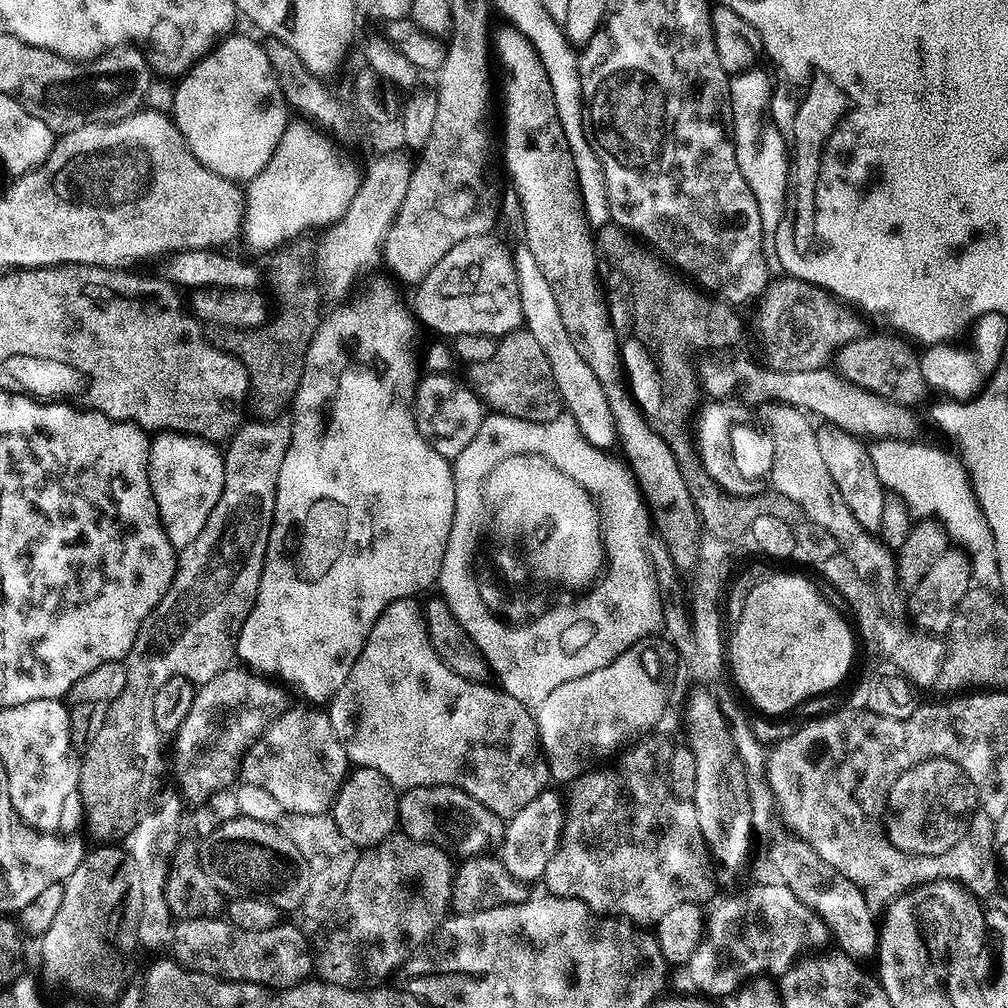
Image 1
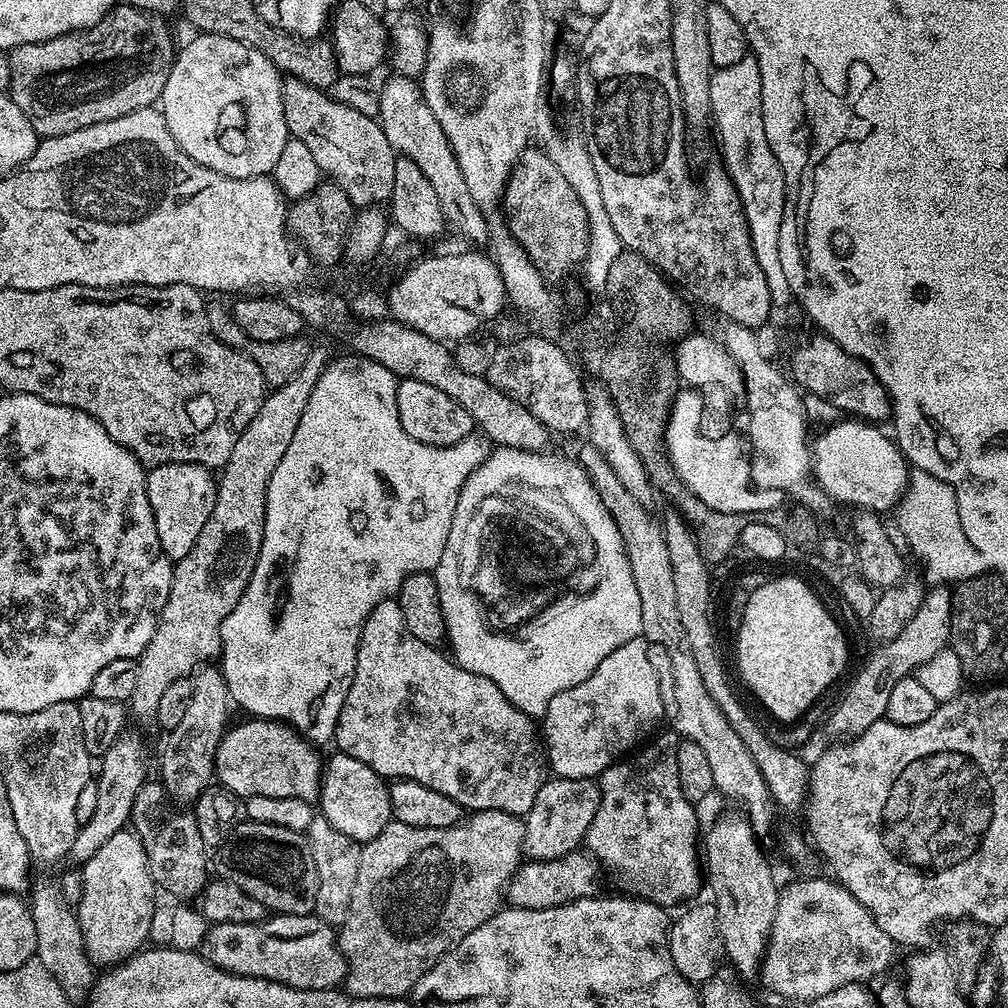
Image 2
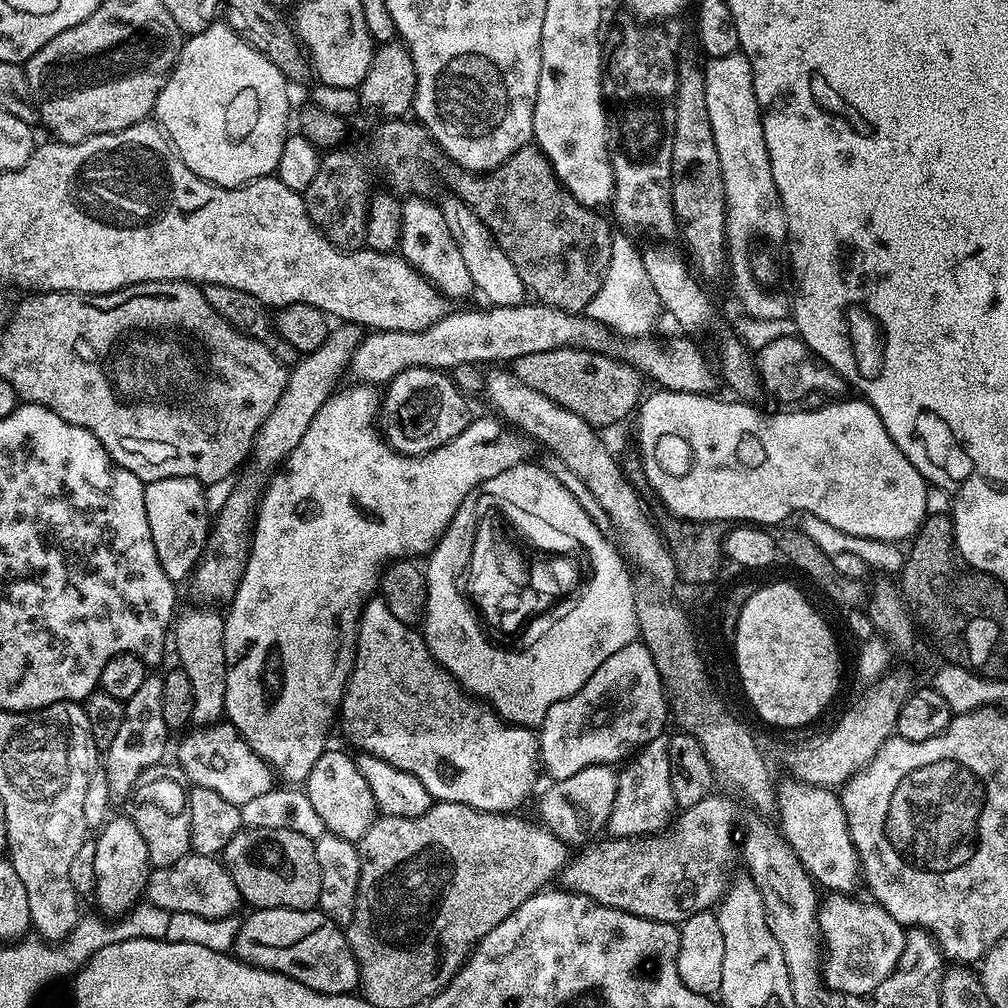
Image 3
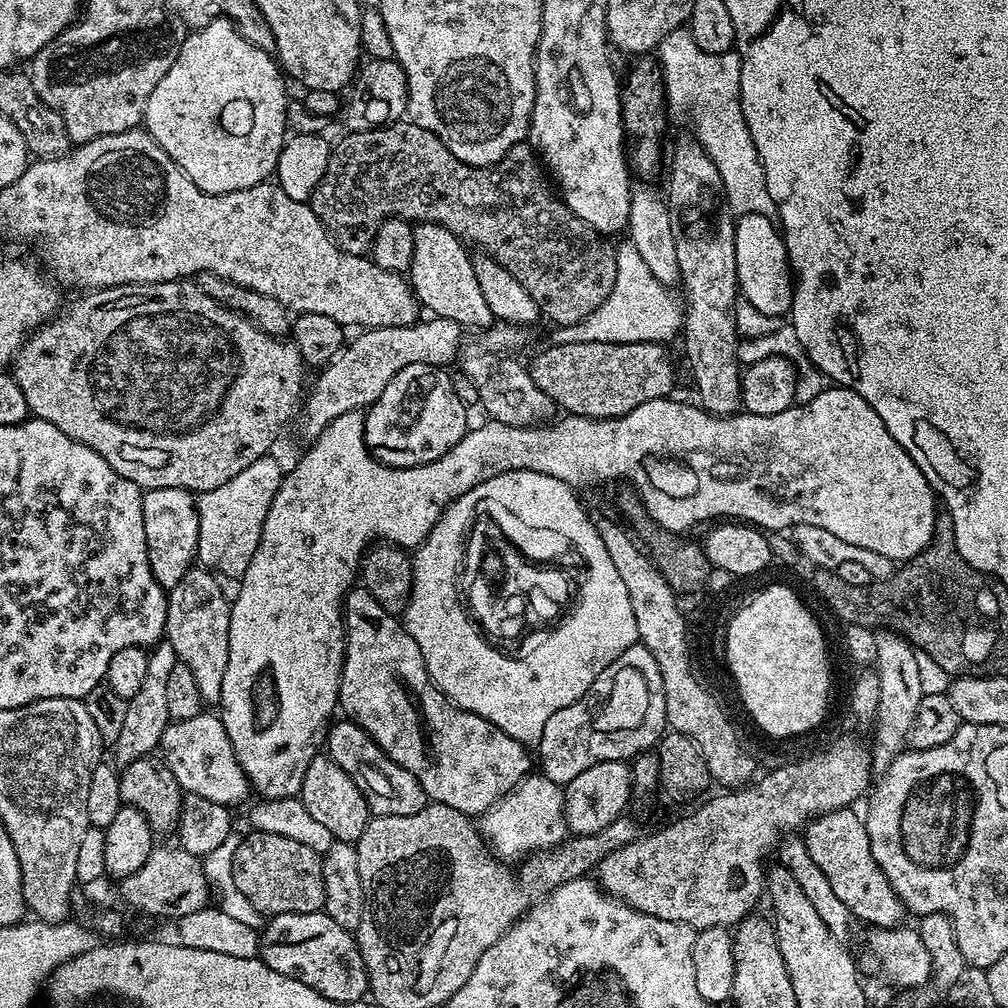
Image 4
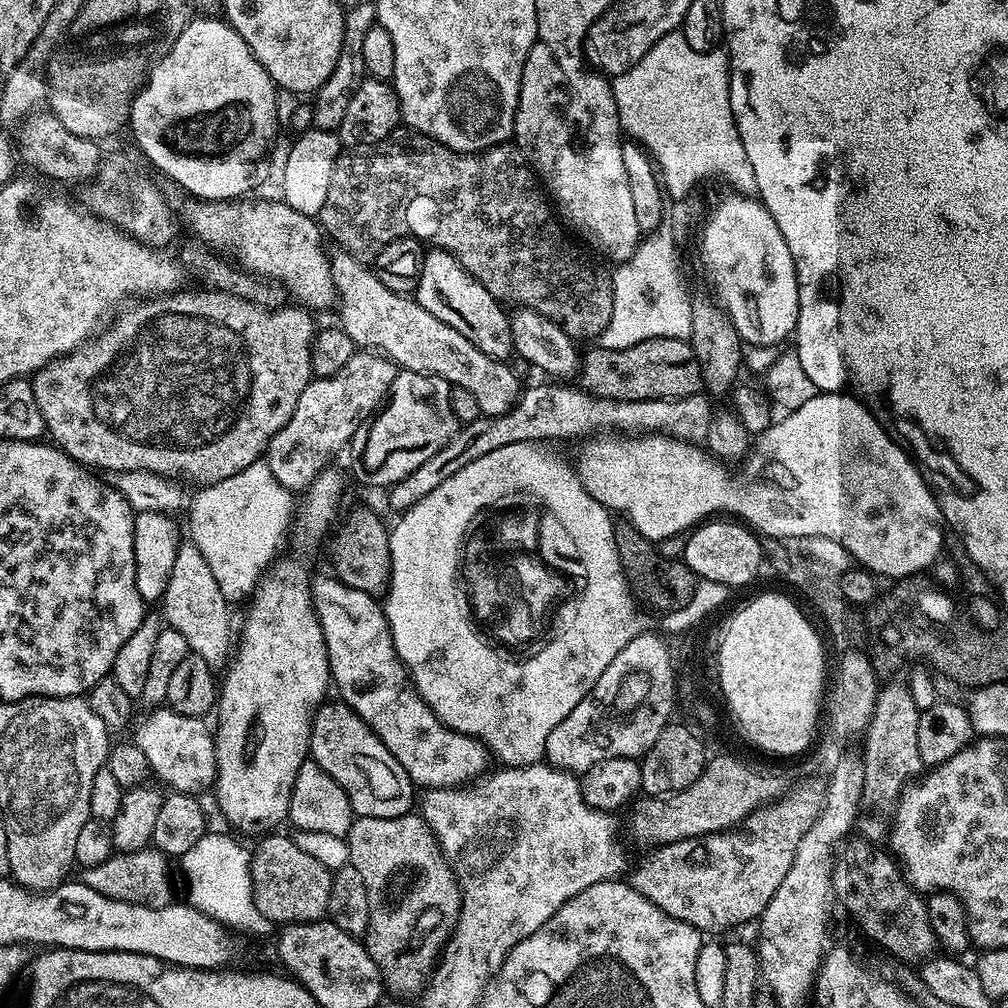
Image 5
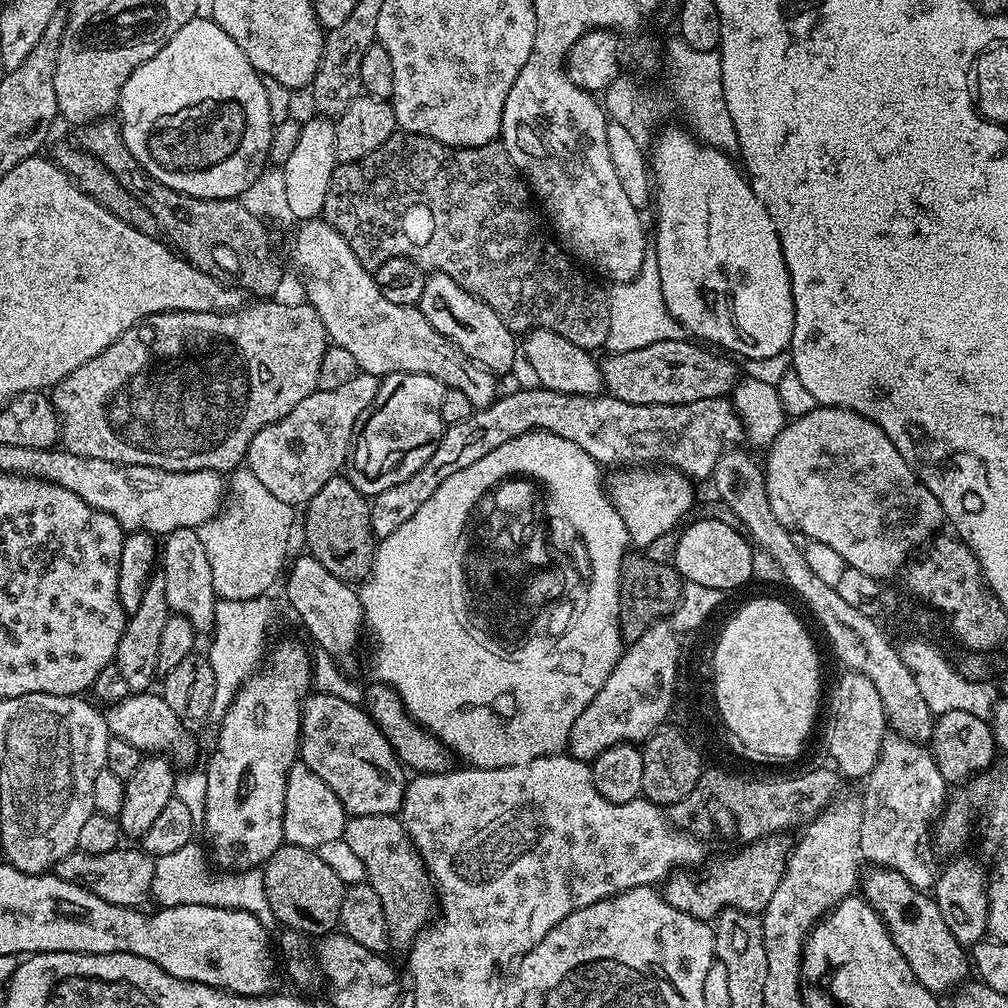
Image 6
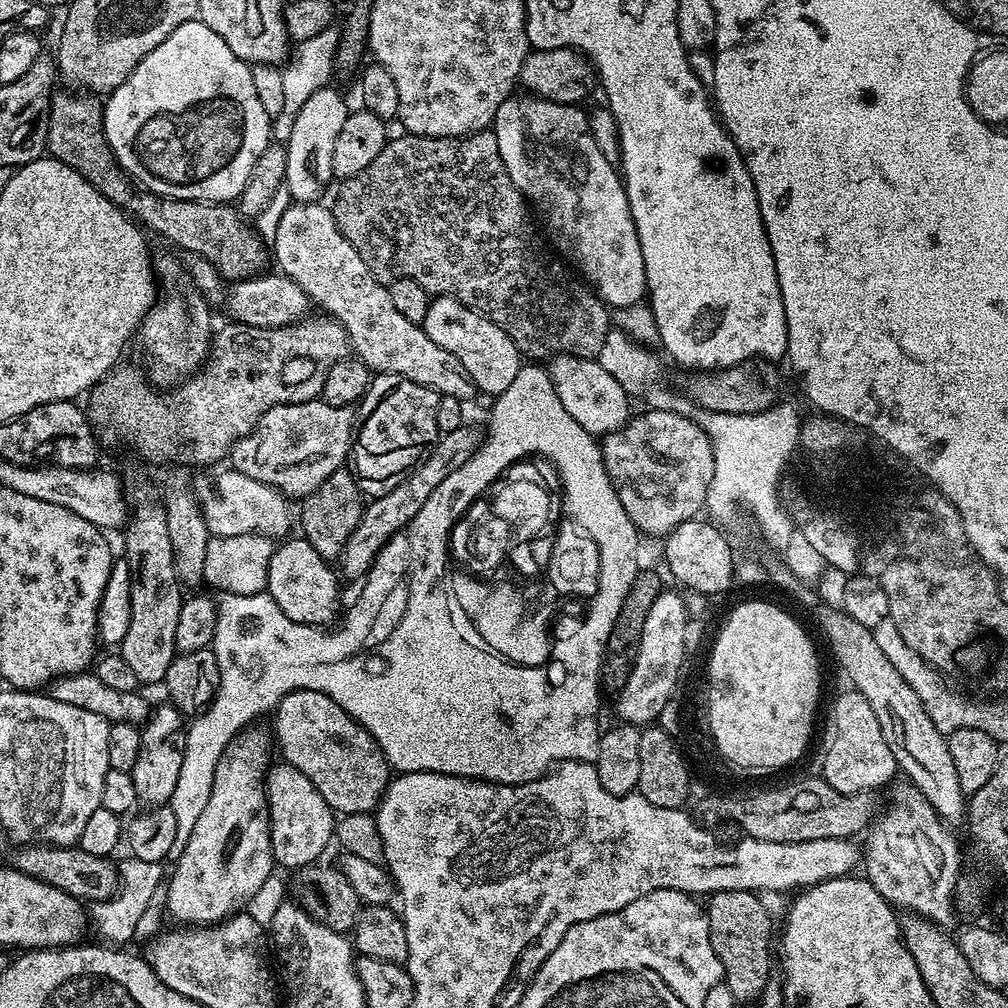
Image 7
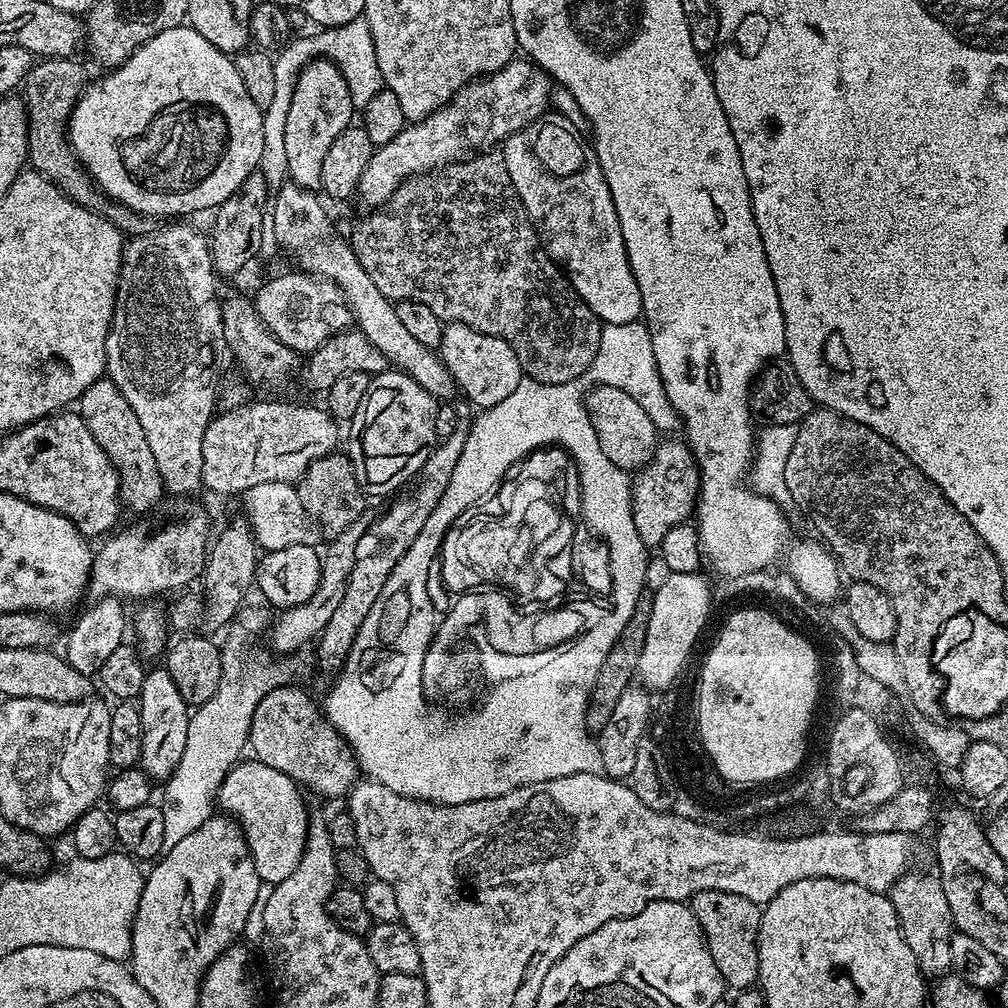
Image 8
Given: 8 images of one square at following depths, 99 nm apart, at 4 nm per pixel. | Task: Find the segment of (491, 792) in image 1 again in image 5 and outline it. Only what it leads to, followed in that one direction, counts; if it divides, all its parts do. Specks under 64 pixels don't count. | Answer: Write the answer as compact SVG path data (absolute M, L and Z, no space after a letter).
M320 576L317 580L315 577L311 581L312 604L326 638L332 684L335 691L336 688L340 691L337 692L339 699L354 709L358 718L374 730L386 750L402 762L413 785L420 787L421 784L424 790L458 788L467 785L470 782L467 780L483 777L489 771L489 748L473 736L447 728L421 698L396 653L388 616L381 601L328 576Z

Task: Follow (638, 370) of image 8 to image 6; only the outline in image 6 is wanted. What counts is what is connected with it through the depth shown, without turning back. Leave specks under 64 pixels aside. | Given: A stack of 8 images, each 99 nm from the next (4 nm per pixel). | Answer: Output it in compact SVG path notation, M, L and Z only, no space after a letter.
M645 255L640 273L625 284L616 284L613 289L608 301L610 334L606 348L609 353L642 350L642 346L654 346L654 342L685 339L683 326L670 314L662 296L662 282L655 255Z

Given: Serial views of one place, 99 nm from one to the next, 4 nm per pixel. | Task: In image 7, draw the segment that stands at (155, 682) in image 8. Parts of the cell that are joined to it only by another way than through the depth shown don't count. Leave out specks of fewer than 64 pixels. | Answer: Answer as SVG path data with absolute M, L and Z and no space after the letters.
M161 704L161 708L151 709L143 725L138 746L138 762L134 762L131 771L136 799L144 806L167 805L171 801L174 785L178 782L178 770L182 770L186 720L173 704Z

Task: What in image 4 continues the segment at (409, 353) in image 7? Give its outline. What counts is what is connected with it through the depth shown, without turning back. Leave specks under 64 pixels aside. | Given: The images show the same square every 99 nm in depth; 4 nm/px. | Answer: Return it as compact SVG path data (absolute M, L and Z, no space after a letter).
M487 351L481 356L476 352L470 353L462 364L462 371L466 374L466 378L470 378L470 382L474 382L474 387L478 389L479 407L485 408L491 419L510 426L526 428L551 421L553 419L551 416L557 415L558 409L552 403L552 399L542 394L538 386L534 386L531 371L525 365L523 368L518 361L511 360L508 357L511 355Z

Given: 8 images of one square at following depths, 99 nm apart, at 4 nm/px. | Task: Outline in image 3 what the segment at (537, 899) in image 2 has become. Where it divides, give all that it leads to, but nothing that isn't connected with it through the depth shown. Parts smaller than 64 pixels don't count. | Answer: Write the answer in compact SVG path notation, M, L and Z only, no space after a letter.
M719 794L707 796L706 798L702 798L702 802L698 802L698 806L690 806L689 808L683 809L683 811L675 817L672 831L669 831L667 834L658 834L645 838L607 838L608 840L600 838L591 844L583 845L583 847L577 851L580 853L578 853L577 856L575 853L575 855L569 859L568 863L565 864L563 871L560 872L558 876L559 883L564 883L561 885L563 885L567 891L576 892L580 896L590 898L594 902L598 902L607 908L622 910L630 914L638 914L642 918L650 918L658 922L666 922L667 924L679 926L683 924L685 920L689 920L694 914L709 911L709 909L723 897L726 891L726 885L730 880L730 875L728 876L728 863L732 860L732 808Z

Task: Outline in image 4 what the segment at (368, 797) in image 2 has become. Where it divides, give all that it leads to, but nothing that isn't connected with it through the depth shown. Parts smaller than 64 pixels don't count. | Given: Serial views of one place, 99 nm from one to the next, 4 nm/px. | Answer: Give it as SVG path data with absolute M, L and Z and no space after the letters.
M317 754L306 766L306 778L302 778L302 790L300 791L299 800L310 810L310 814L317 820L321 826L326 826L330 830L333 841L341 840L347 844L355 844L357 838L366 830L370 819L368 803L362 794L362 790L338 766L338 762L331 760L326 754Z

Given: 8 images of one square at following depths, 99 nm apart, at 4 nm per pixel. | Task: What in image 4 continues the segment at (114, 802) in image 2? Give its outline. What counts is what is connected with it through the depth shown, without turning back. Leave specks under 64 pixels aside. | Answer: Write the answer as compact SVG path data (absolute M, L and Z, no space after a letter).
M161 642L148 652L146 675L138 694L128 701L126 719L122 730L118 733L118 742L114 745L115 763L120 766L151 757L159 749L160 739L170 723L166 710L166 681L177 663L174 646Z

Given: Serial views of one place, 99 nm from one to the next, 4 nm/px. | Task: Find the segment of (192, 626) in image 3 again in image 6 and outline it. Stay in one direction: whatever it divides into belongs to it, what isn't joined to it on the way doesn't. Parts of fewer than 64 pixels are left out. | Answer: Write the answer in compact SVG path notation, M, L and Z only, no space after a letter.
M179 528L167 533L162 540L162 575L166 582L166 603L175 615L186 618L197 633L212 631L217 595L210 572L209 559L195 528Z

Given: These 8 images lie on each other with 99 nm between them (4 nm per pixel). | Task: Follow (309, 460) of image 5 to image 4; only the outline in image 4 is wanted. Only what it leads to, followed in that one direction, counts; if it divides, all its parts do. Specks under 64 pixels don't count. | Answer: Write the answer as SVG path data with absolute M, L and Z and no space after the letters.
M428 318L425 324L417 322L406 328L369 328L359 335L336 359L323 365L321 372L324 373L317 378L312 393L310 388L303 401L304 432L308 438L322 434L322 430L342 414L367 409L382 390L390 386L390 378L394 378L398 370L406 370L406 366L415 364L448 366L460 348L462 329L452 320Z

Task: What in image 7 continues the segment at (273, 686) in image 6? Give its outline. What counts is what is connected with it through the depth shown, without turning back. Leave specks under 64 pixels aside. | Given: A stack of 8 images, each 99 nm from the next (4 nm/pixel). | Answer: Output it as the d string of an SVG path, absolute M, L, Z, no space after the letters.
M257 726L249 727L247 730L240 733L232 745L224 751L222 758L218 762L218 766L214 770L214 786L210 790L210 798L206 802L206 807L202 809L202 815L198 817L198 822L194 822L194 830L190 830L190 834L183 841L184 849L180 852L180 857L176 860L176 865L172 868L172 877L167 877L166 888L168 884L168 893L165 894L164 900L168 903L166 907L167 915L173 916L174 919L180 920L181 925L188 926L207 926L210 924L218 924L222 920L227 920L230 916L235 916L249 903L250 900L259 894L262 890L262 884L266 882L268 876L273 875L274 862L271 858L271 844L268 838L268 817L265 812L266 808L266 794L262 785L265 783L270 767L270 759L268 760L268 744L270 748L270 736L263 732Z

